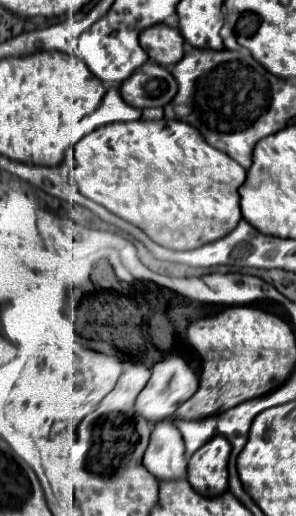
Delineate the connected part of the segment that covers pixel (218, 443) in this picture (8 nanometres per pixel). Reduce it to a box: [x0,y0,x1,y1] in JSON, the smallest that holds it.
[188,436,232,496]

